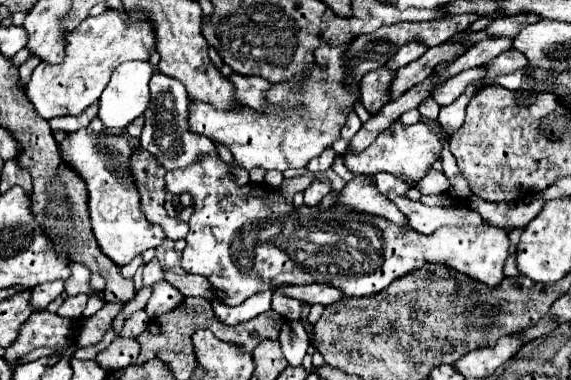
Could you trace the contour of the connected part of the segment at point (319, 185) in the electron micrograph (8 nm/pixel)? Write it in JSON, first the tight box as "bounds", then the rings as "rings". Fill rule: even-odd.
{"bounds":[304,180,330,206],"rings":[[[314,180],[304,190],[304,204],[306,206],[316,206],[328,192],[330,192],[330,182],[326,182],[326,180]]]}

